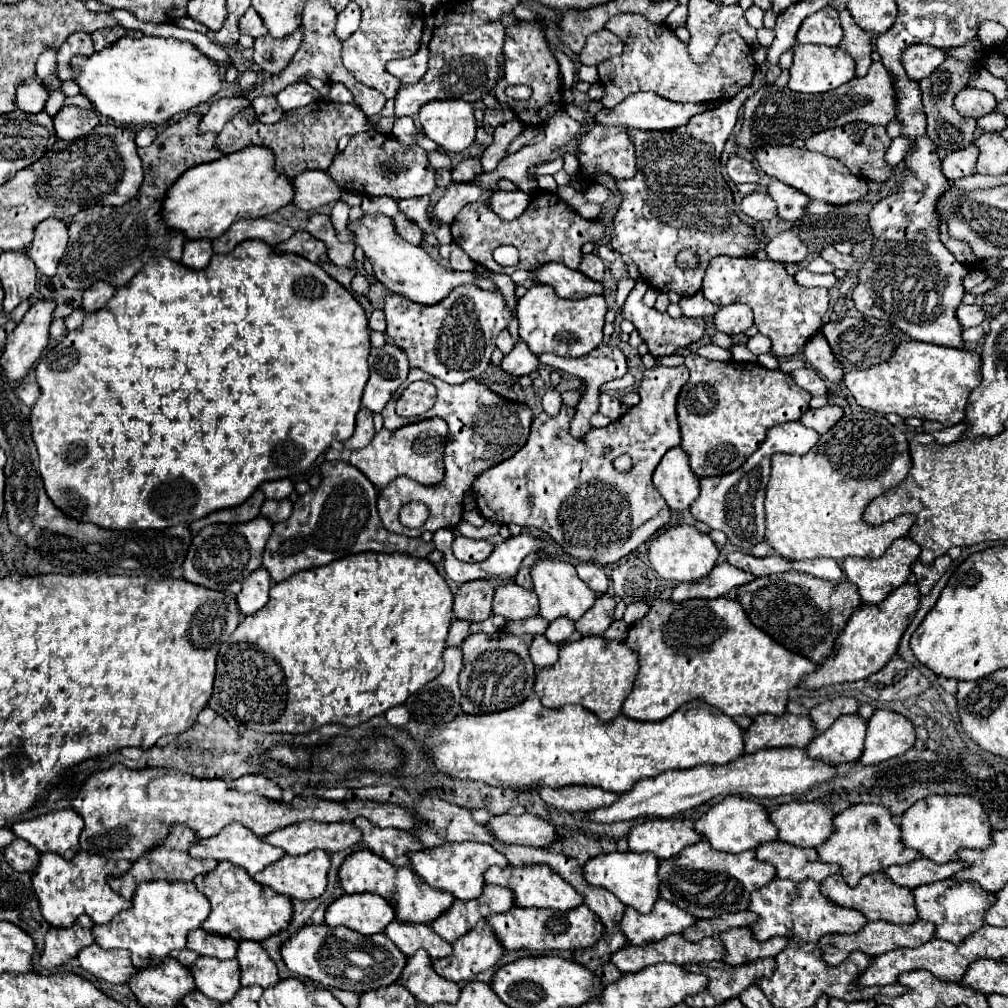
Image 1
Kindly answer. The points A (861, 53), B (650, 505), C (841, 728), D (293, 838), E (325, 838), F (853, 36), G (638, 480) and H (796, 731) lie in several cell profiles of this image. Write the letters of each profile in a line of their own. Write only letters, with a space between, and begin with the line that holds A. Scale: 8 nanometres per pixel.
A F
B G
C
D E
H

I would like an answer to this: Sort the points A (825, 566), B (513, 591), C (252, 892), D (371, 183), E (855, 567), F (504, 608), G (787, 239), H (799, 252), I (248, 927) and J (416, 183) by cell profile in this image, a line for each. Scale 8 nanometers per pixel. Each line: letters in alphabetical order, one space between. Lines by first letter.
A
B F
C I
D J
E
G H

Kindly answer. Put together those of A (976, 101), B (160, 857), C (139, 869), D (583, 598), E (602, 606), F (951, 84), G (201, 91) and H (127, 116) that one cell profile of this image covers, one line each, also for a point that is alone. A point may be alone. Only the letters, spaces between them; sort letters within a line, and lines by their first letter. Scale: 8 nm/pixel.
A
B C
D
E
F
G H

